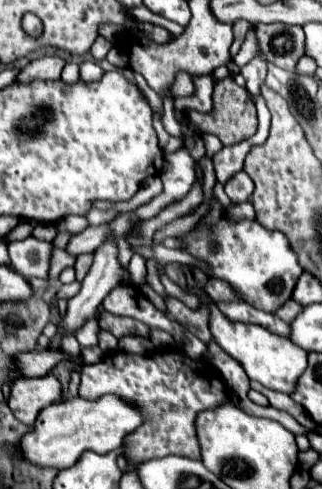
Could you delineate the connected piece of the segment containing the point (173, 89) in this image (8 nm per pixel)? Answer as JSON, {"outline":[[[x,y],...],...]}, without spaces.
{"outline":[[[186,71],[176,73],[174,83],[170,85],[170,95],[174,99],[176,97],[190,97],[190,95],[194,95],[194,75],[190,75]]]}

